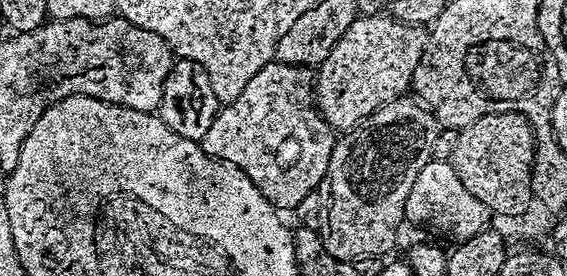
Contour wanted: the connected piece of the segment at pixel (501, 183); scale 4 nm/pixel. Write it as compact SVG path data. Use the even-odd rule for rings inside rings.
M486 112L477 115L455 133L450 163L462 186L487 206L489 213L512 212L530 192L530 167L534 128L520 112Z

